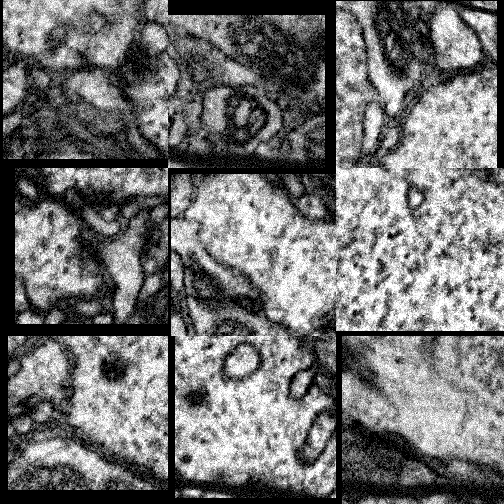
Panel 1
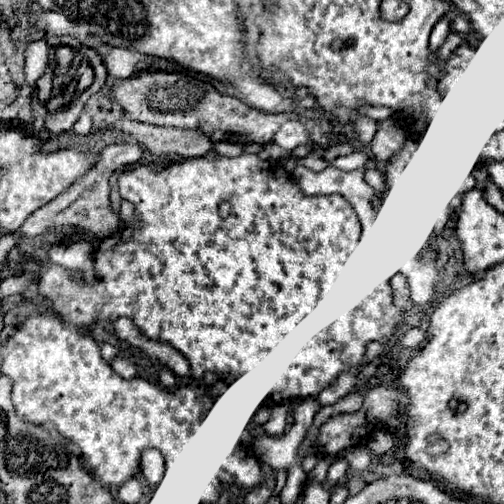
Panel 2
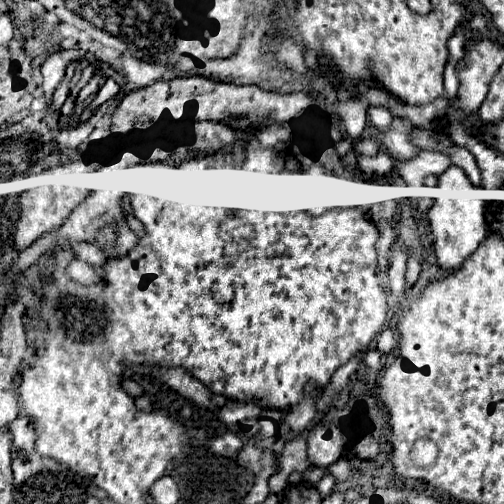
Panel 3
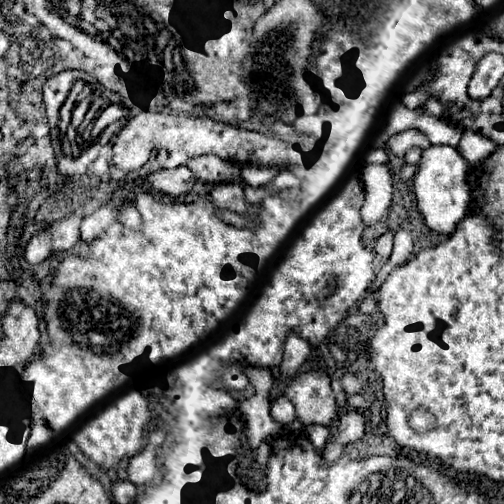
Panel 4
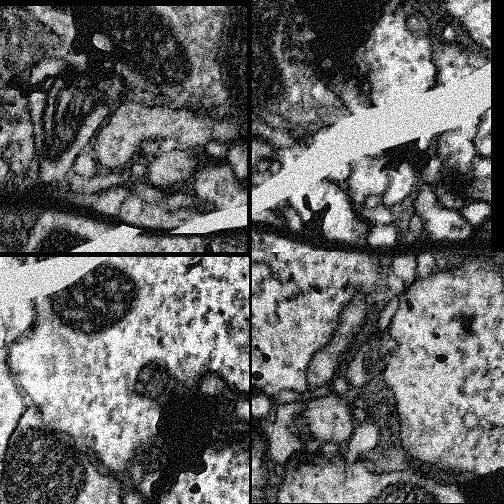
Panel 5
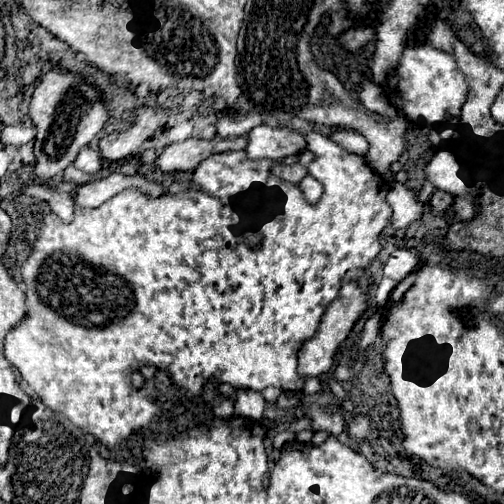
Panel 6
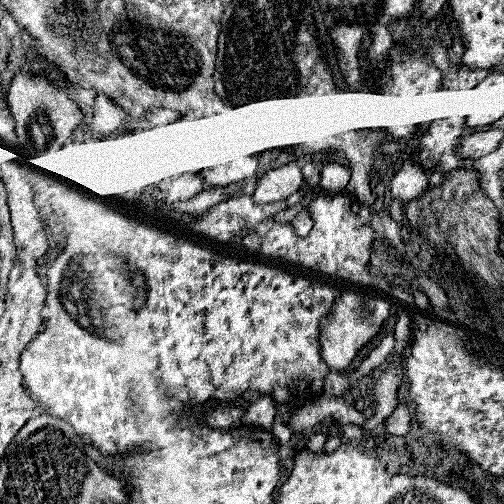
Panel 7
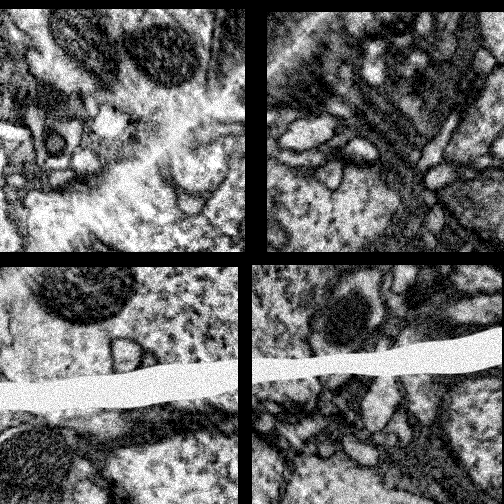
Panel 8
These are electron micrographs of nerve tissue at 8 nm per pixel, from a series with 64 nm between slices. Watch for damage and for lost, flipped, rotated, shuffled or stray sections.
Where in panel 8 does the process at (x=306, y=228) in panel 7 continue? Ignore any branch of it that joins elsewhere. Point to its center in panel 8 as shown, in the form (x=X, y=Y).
(x=332, y=173)

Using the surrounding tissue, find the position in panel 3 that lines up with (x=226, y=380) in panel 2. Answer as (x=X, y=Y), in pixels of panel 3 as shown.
(x=239, y=404)

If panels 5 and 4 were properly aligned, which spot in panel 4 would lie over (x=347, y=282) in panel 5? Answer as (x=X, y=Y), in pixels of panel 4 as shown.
(x=326, y=258)

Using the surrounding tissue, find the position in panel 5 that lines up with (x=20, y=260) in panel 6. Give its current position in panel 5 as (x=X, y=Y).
(x=21, y=231)

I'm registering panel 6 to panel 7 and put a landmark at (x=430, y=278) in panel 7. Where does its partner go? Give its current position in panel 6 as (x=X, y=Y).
(x=439, y=244)

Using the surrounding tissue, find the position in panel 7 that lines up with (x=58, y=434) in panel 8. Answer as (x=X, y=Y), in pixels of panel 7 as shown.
(x=76, y=434)

